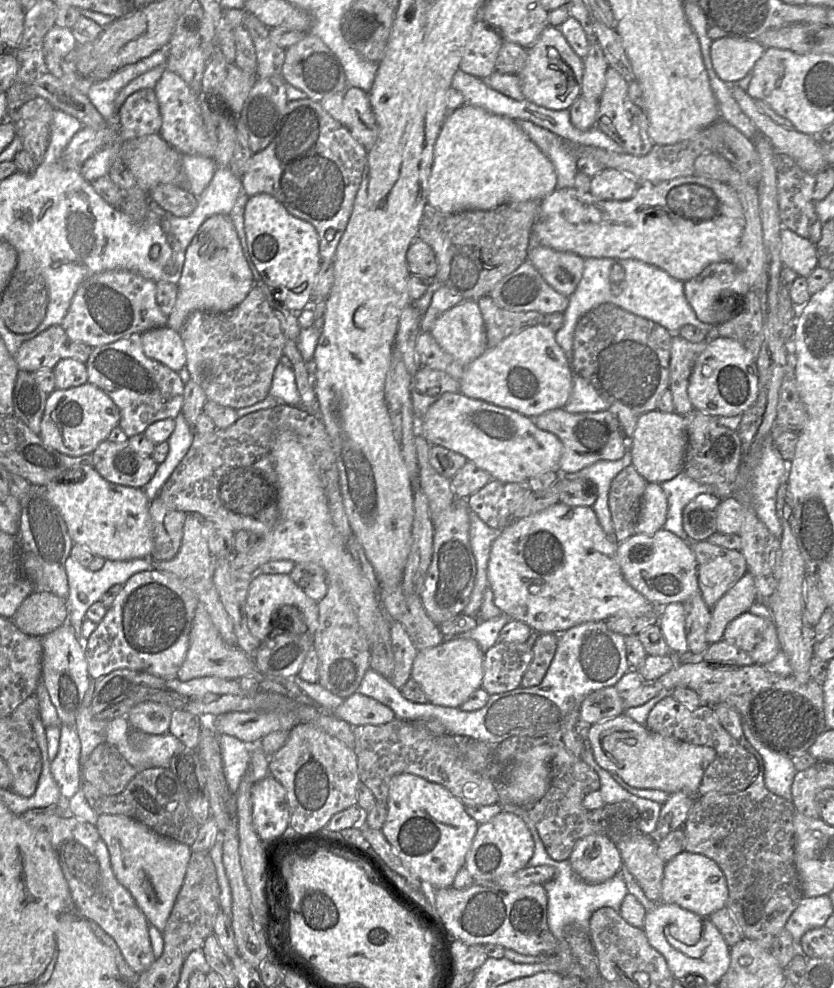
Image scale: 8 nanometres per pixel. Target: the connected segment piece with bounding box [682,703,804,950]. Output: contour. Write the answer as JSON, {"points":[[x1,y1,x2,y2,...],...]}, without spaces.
{"points":[[726,703,716,704,712,709,721,726,756,759,758,774,745,790,694,797,682,826,684,851,706,856,720,867,729,889,726,908,735,918,743,937,771,950,804,897,795,864,795,809,791,801,766,788,763,760,746,740,738,711]]}

